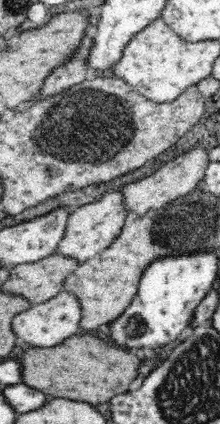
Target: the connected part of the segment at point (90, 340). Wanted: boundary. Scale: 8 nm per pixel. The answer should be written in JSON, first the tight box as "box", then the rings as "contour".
{"box":[21,332,141,406],"contour":[[[82,332],[63,339],[59,345],[27,351],[21,357],[21,367],[23,383],[43,391],[48,397],[65,396],[107,406],[115,395],[129,392],[131,383],[139,377],[141,361],[132,351]]]}

